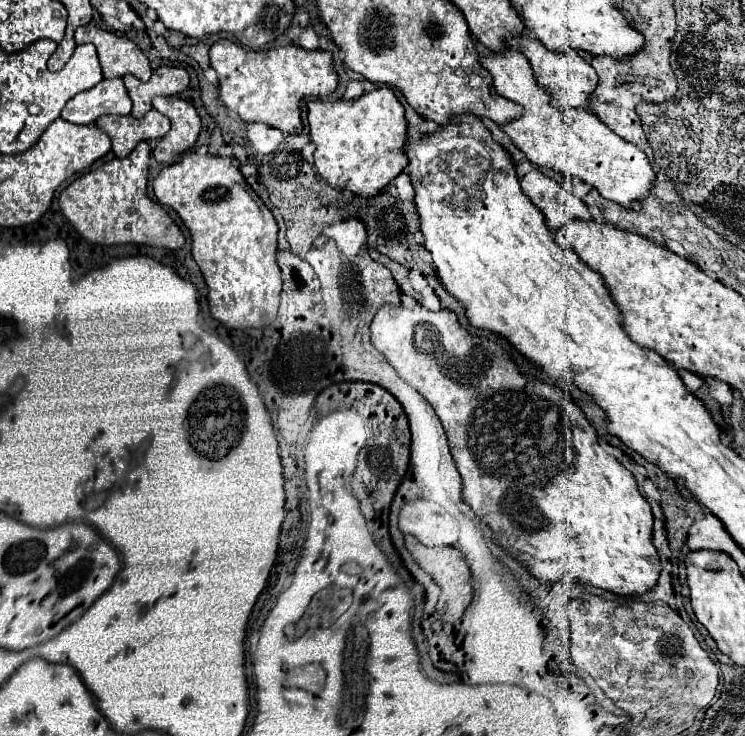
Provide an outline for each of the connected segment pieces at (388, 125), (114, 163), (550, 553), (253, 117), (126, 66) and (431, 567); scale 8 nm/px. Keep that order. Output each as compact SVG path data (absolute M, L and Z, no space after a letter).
M390 87L364 93L356 101L308 101L310 139L316 145L314 165L318 175L332 187L350 189L360 197L378 195L408 165L404 145L408 121L402 103Z
M142 141L134 147L134 151L128 157L112 159L102 167L80 175L60 193L60 209L64 217L88 243L96 245L138 243L150 247L180 249L184 245L182 231L168 217L164 207L154 203L146 195L148 167L150 145Z
M384 305L376 313L376 317L372 319L370 331L372 331L372 345L376 345L376 349L388 359L388 363L396 369L396 373L408 385L412 385L434 407L436 415L440 417L442 427L448 435L448 443L450 443L450 451L452 451L456 469L462 475L462 499L492 529L492 533L496 535L496 537L492 537L496 545L500 545L504 551L510 551L508 555L512 559L522 561L528 567L528 571L540 581L556 583L556 581L568 577L574 583L594 585L594 587L612 591L620 597L642 595L642 593L656 587L658 575L660 575L660 557L658 557L658 551L652 543L652 511L650 511L650 505L640 495L634 475L600 447L596 429L586 421L584 413L578 409L578 405L574 405L564 395L562 389L546 385L546 383L536 381L532 377L524 377L518 371L516 363L510 359L510 355L498 343L466 333L460 327L456 315L452 311L446 311L446 309L434 313L434 311L428 311L422 305L416 305L414 309L406 309L404 305L400 305L400 307Z
M220 39L210 49L210 65L220 79L222 103L246 123L266 123L284 133L302 133L302 103L310 97L326 97L336 91L338 75L330 51L306 51L284 45L270 51L252 51L234 41Z
M84 25L76 29L76 43L94 43L104 77L124 77L132 73L140 81L148 81L152 75L148 57L126 37L118 37L112 31L104 31L96 25Z
M406 535L406 549L412 553L414 561L440 585L442 593L440 593L440 601L438 601L438 613L440 613L442 621L446 621L446 623L458 621L462 617L464 609L472 601L472 577L470 577L470 569L468 569L464 555L454 547L426 547L412 535Z

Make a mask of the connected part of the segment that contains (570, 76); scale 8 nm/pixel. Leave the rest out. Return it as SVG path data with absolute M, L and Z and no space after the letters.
M528 35L522 37L522 51L526 59L530 61L536 81L540 87L544 87L552 99L552 103L560 111L570 111L570 109L586 109L590 103L590 97L598 85L598 75L592 69L590 63L586 63L580 55L576 53L556 53L548 51L538 39L530 39Z

